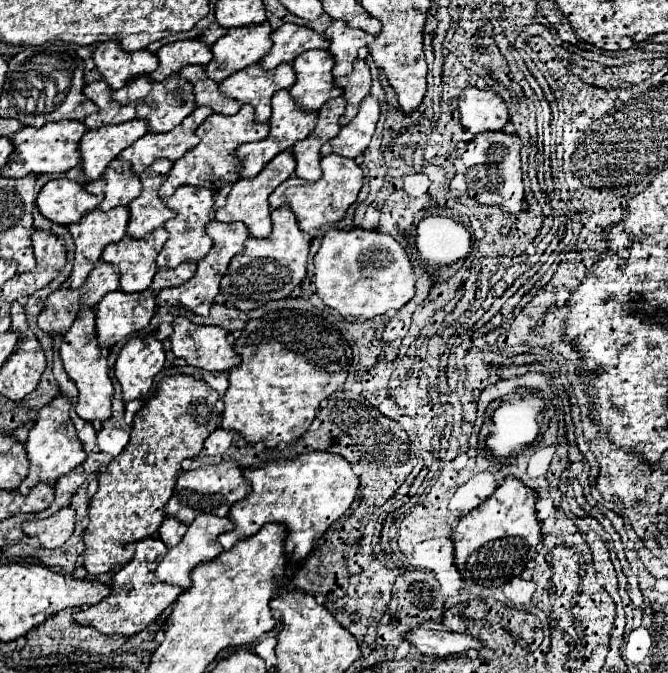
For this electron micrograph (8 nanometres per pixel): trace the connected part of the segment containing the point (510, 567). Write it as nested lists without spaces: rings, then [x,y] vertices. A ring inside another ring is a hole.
[[[506,476],[488,500],[460,518],[452,534],[454,562],[466,582],[482,588],[498,588],[514,576],[520,576],[526,564],[536,556],[536,546],[542,540],[540,520],[534,508],[536,500],[536,490],[524,486],[514,476]]]

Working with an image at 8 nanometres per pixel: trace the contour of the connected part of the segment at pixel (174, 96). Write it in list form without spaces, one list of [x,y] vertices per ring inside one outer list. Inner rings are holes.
[[[174,74],[174,76],[168,76],[166,80],[162,82],[154,82],[150,80],[148,76],[138,76],[134,80],[130,80],[130,84],[122,86],[120,90],[114,90],[112,98],[118,102],[118,104],[128,104],[128,102],[134,102],[136,104],[136,110],[138,110],[138,118],[144,118],[148,120],[148,126],[150,126],[150,132],[170,132],[172,128],[176,128],[186,116],[190,116],[196,108],[194,104],[194,88],[192,84],[182,78],[180,74]]]

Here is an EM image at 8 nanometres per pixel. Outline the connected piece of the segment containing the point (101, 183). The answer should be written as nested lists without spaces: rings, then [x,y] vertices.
[[[112,160],[102,178],[88,184],[92,194],[104,194],[100,208],[112,210],[116,206],[128,206],[140,194],[140,178],[130,172],[130,164],[122,164],[122,160]]]

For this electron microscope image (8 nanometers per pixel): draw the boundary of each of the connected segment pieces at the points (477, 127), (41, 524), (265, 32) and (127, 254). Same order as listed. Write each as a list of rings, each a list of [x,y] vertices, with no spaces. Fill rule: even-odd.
[[[466,88],[460,94],[460,124],[472,134],[498,132],[508,122],[504,100],[492,90]]]
[[[62,508],[46,520],[28,520],[22,524],[22,530],[28,536],[38,538],[44,548],[58,548],[62,546],[74,532],[74,508]]]
[[[268,22],[228,30],[228,34],[212,46],[214,58],[206,66],[206,74],[212,80],[222,82],[230,74],[260,62],[272,48],[270,32],[272,26]]]
[[[156,228],[142,240],[124,236],[120,242],[108,244],[104,248],[102,260],[118,264],[120,288],[124,292],[142,292],[152,284],[152,278],[158,270],[156,256],[166,240],[168,232],[164,228]]]

